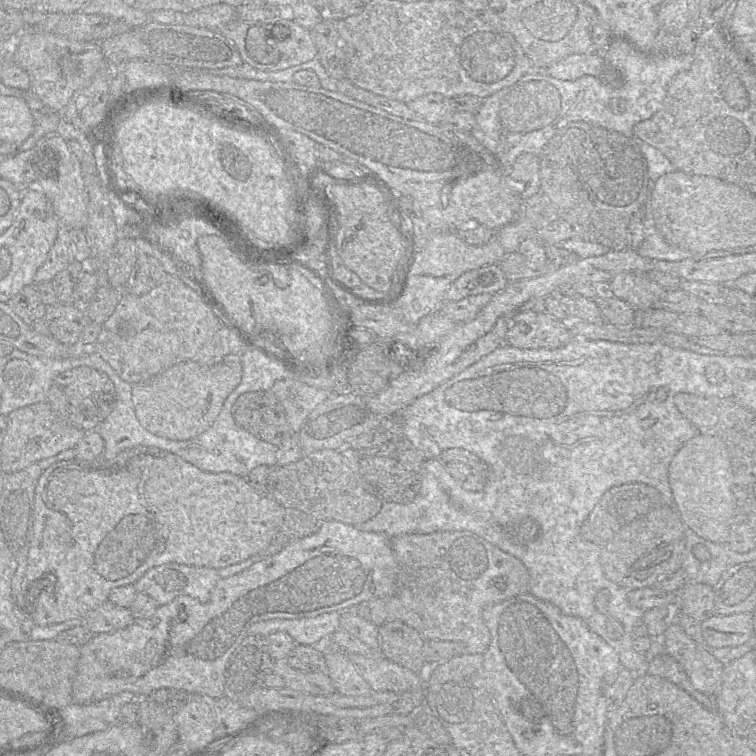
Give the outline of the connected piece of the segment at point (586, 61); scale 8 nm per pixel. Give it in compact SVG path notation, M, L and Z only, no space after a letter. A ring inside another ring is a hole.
M572 54L548 66L545 72L553 78L573 81L582 76L599 76L606 71L604 54Z

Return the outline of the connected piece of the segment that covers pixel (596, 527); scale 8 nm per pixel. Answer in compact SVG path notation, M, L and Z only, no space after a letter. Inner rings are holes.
M631 483L608 490L580 528L580 537L599 547L606 546L624 526L654 509L665 506L660 492L643 483Z

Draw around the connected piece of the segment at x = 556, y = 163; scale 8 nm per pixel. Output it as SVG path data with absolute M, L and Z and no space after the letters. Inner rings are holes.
M577 121L560 129L538 155L540 190L547 196L556 216L569 223L575 238L599 243L611 251L632 249L629 227L636 216L644 212L648 190L648 167L634 134L631 138L587 122Z

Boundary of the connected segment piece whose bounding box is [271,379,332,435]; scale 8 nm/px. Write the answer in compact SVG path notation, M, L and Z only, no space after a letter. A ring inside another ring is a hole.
M283 379L274 383L271 392L284 407L289 424L298 435L309 414L332 392L311 387L297 379Z

